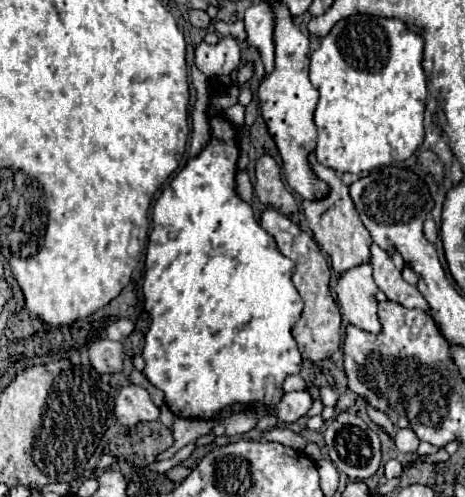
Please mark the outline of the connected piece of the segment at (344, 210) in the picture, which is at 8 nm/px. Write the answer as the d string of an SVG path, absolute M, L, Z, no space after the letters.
M313 154L309 156L309 160L311 160L311 166L313 166L315 174L329 184L331 192L329 192L329 196L325 200L315 200L315 202L305 200L303 202L305 216L307 216L307 222L309 222L309 228L311 228L313 236L315 236L315 242L321 246L321 250L325 250L325 254L329 254L331 268L333 268L335 276L341 276L343 272L347 272L347 270L351 270L355 266L371 262L369 246L373 244L373 240L371 240L369 232L365 230L365 226L361 224L361 218L357 216L357 210L353 208L349 188L341 182L341 178L331 168L325 168L325 166L317 164Z

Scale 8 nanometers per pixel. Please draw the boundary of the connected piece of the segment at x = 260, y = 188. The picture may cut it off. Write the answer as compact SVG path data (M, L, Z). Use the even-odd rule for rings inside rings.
M265 154L257 160L255 166L255 194L259 200L267 206L277 208L281 214L289 216L291 212L297 212L297 202L289 190L285 190L285 184L281 180L281 170L277 162Z

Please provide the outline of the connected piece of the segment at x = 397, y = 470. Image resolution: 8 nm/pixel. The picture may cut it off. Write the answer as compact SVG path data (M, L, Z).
M396 459L389 460L384 466L384 475L387 480L398 478L401 476L403 465Z

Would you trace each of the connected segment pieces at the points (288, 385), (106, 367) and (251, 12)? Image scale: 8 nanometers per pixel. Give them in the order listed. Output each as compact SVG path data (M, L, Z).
M289 376L283 382L283 392L295 392L295 390L303 390L307 386L307 382L301 376Z
M107 338L95 340L89 346L89 358L99 374L115 374L123 368L123 344Z
M257 2L245 10L245 32L249 46L255 46L263 56L265 72L271 74L275 68L275 60L273 60L273 14L269 4Z

